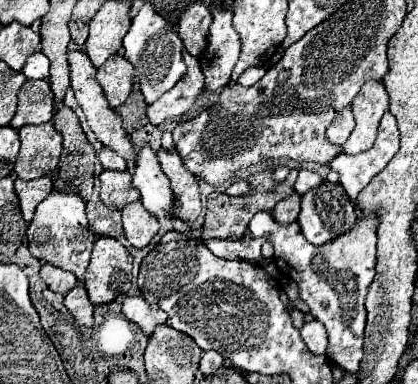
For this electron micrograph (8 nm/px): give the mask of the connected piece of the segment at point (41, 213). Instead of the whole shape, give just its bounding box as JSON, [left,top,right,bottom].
[27,192,95,282]

